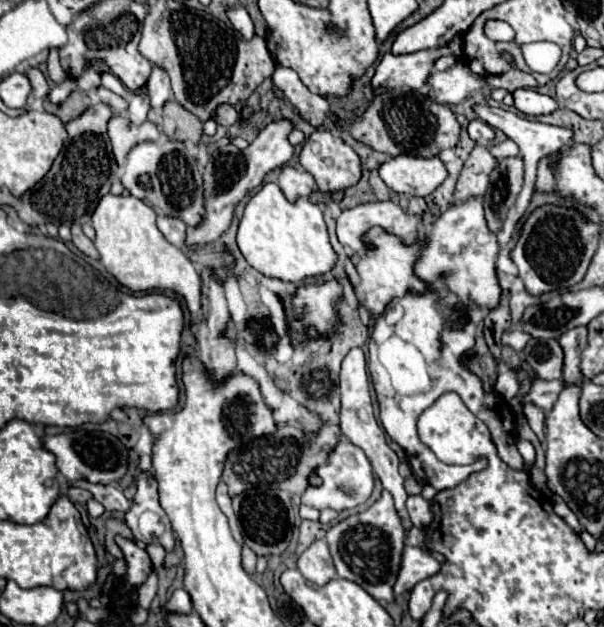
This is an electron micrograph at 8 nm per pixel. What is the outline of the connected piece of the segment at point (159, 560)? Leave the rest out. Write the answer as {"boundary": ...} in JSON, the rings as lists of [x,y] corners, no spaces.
{"boundary":[[[148,545],[148,555],[150,555],[150,559],[152,559],[152,565],[154,565],[154,569],[160,569],[162,567],[162,563],[164,563],[164,555],[166,555],[166,551],[164,551],[164,547],[162,545]]]}

